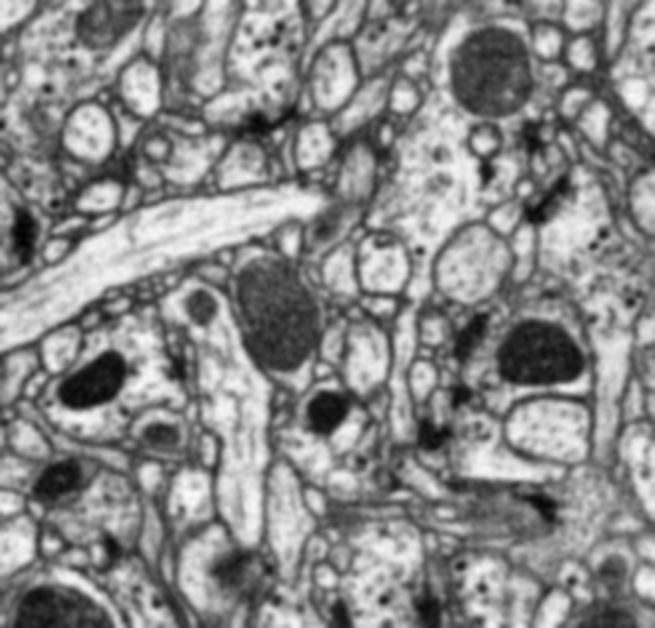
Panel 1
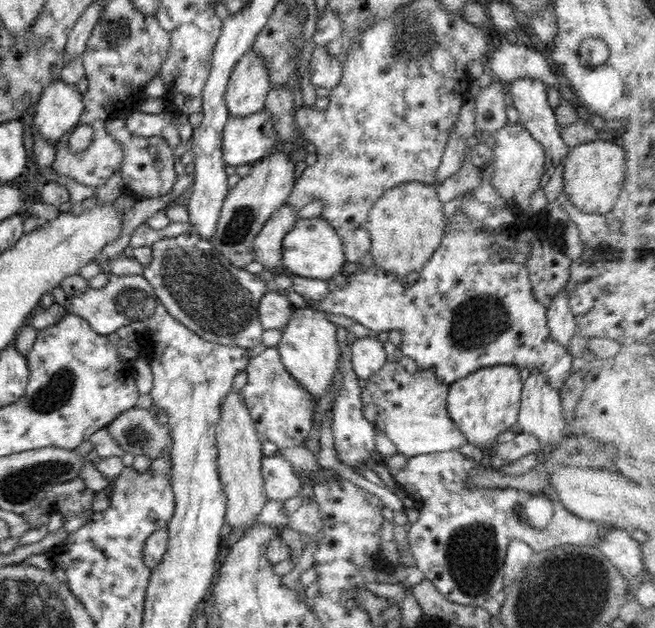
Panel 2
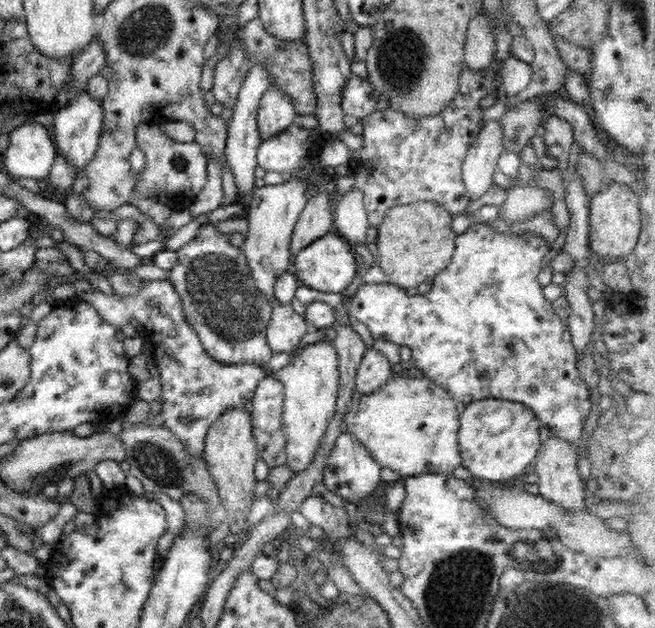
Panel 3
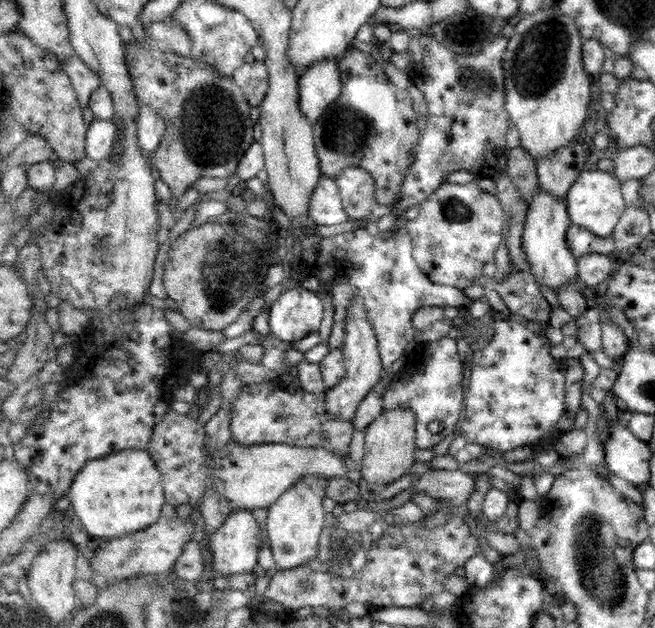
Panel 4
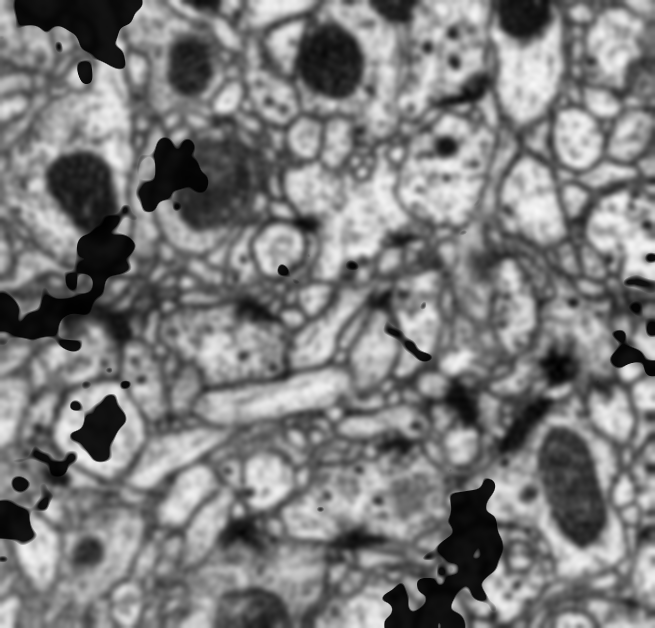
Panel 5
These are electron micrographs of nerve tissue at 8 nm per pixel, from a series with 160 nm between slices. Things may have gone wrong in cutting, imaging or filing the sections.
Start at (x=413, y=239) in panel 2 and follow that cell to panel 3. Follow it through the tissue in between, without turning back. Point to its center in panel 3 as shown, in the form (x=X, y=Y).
(x=414, y=243)

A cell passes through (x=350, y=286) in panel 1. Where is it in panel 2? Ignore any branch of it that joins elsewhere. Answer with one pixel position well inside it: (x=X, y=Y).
(x=265, y=248)

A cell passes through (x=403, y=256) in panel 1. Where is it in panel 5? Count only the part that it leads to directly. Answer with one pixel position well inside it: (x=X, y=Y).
(x=281, y=247)

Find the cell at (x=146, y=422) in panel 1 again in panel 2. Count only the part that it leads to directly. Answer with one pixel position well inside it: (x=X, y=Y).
(x=135, y=430)

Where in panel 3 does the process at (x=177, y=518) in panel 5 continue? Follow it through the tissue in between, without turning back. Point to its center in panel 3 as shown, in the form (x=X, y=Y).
(x=348, y=472)

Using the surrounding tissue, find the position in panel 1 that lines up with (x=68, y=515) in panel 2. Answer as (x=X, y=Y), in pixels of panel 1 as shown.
(x=113, y=524)

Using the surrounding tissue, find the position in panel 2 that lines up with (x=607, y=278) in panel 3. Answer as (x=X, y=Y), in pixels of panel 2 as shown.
(x=584, y=242)

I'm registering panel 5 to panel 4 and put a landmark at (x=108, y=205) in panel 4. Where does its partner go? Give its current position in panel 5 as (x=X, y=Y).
(x=88, y=136)

